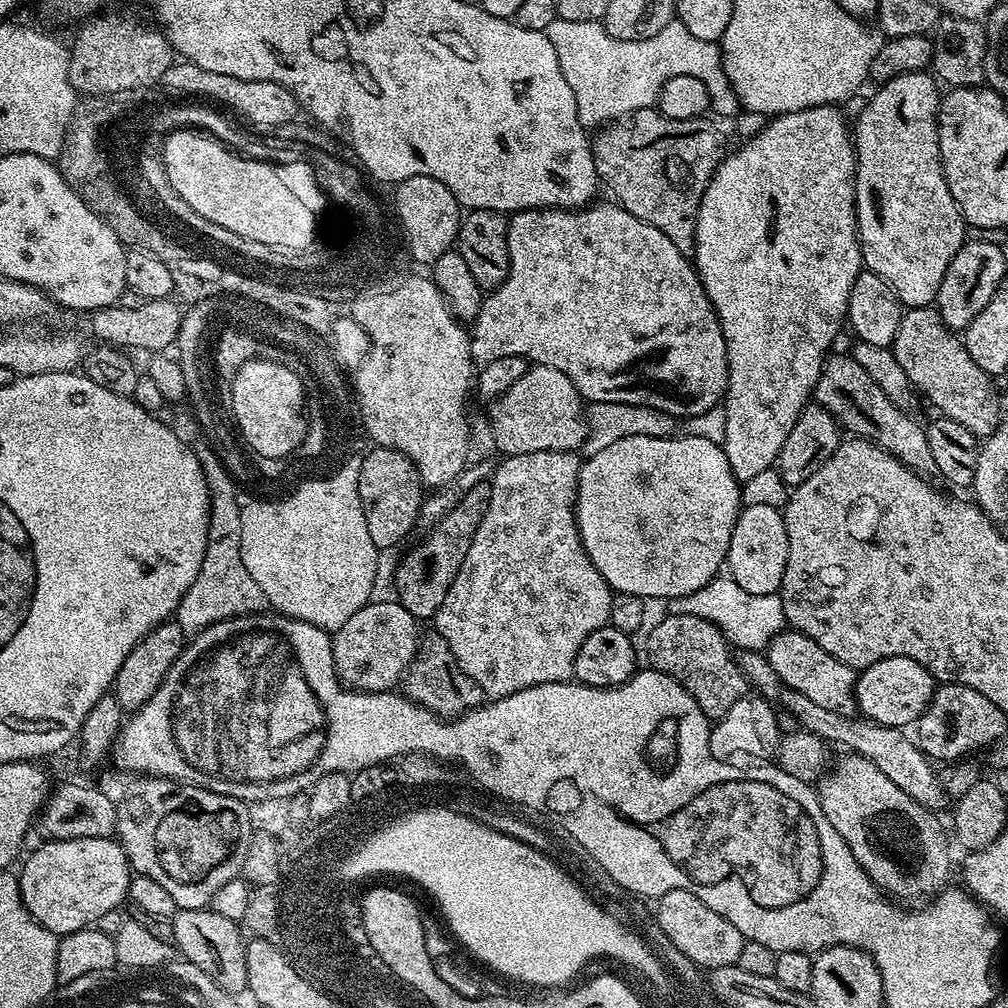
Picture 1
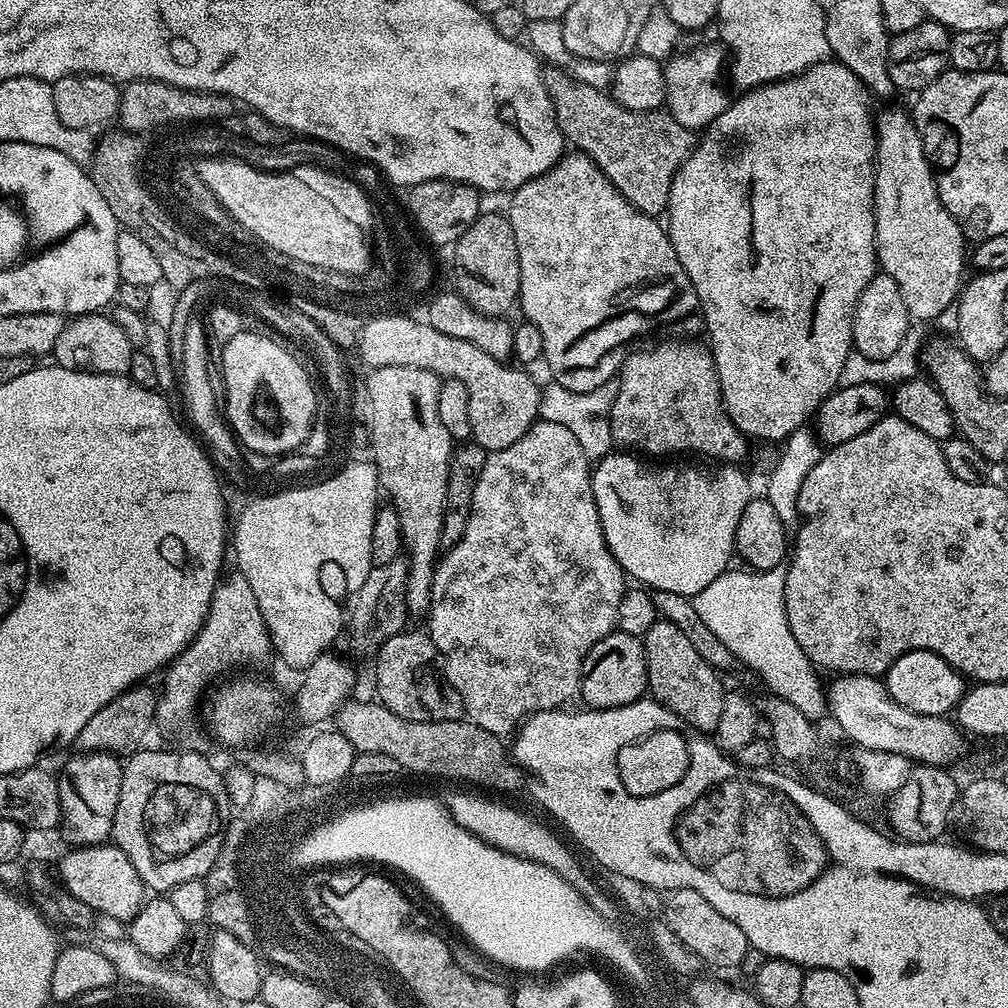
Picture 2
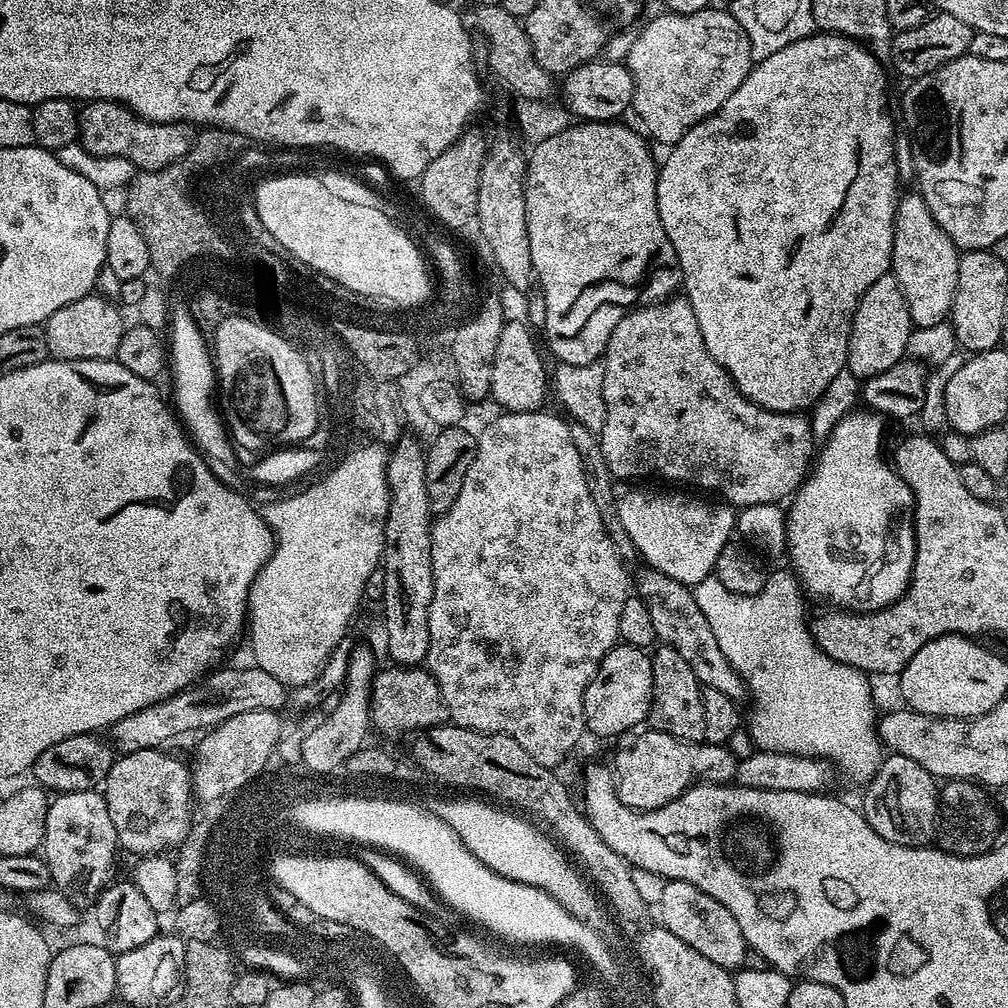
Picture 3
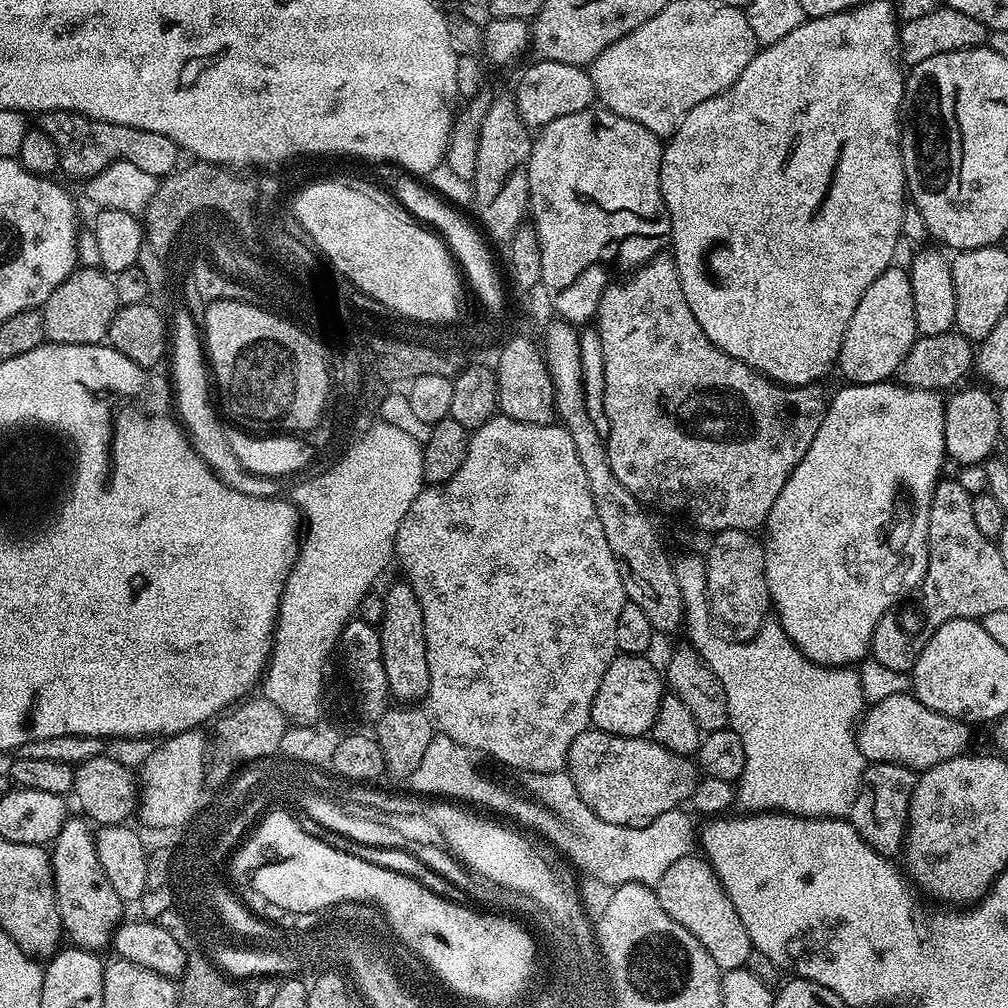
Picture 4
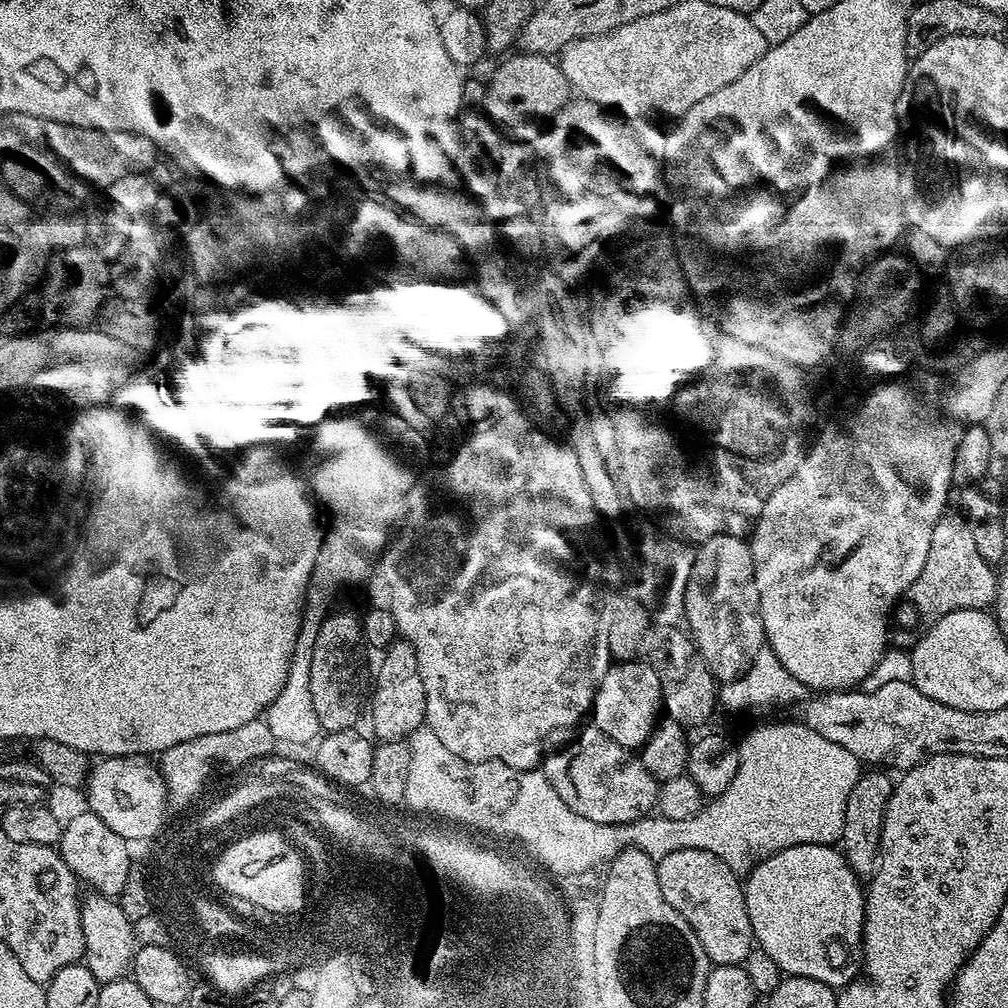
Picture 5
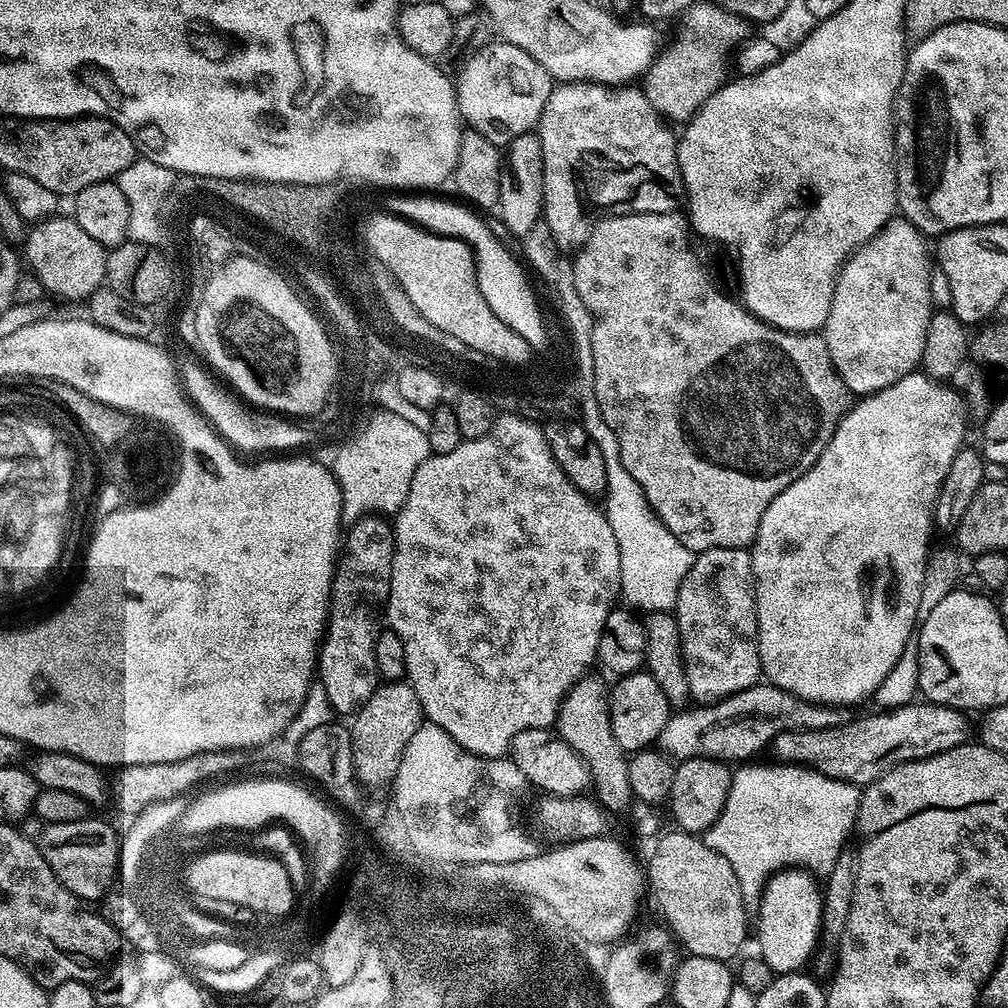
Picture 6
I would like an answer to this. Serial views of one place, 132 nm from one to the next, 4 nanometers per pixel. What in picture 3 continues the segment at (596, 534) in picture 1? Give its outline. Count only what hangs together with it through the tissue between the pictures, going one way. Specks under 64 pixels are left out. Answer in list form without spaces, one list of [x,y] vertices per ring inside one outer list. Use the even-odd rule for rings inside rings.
[[[632,486],[629,492],[620,492],[617,499],[618,518],[622,520],[622,526],[626,528],[626,532],[634,542],[634,546],[639,552],[639,557],[652,568],[657,568],[662,574],[666,574],[670,578],[674,578],[678,582],[695,586],[700,580],[705,580],[708,576],[713,575],[716,563],[718,562],[718,554],[722,554],[722,550],[727,546],[734,536],[734,529],[737,527],[737,513],[733,511],[729,505],[723,502],[712,504],[699,504],[696,500],[675,500],[672,496],[655,496],[652,492],[643,492],[642,489],[636,488],[640,486]]]

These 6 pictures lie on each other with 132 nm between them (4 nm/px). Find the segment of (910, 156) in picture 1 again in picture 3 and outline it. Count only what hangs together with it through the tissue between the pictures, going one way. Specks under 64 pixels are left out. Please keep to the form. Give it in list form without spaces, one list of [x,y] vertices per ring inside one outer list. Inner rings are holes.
[[[919,191],[901,195],[896,201],[896,229],[892,239],[891,275],[900,284],[916,328],[932,327],[949,319],[961,253],[956,244],[938,226]]]

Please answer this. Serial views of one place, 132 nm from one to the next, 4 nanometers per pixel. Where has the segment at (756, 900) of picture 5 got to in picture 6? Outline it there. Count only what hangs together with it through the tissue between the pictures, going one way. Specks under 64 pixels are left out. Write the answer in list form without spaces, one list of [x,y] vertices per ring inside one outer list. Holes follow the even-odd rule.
[[[793,866],[785,868],[768,878],[764,891],[760,894],[758,911],[760,911],[760,948],[759,955],[772,967],[773,973],[783,974],[803,969],[804,963],[812,956],[816,943],[820,940],[824,923],[824,897],[819,887],[812,888],[818,883],[817,877],[807,870]]]

